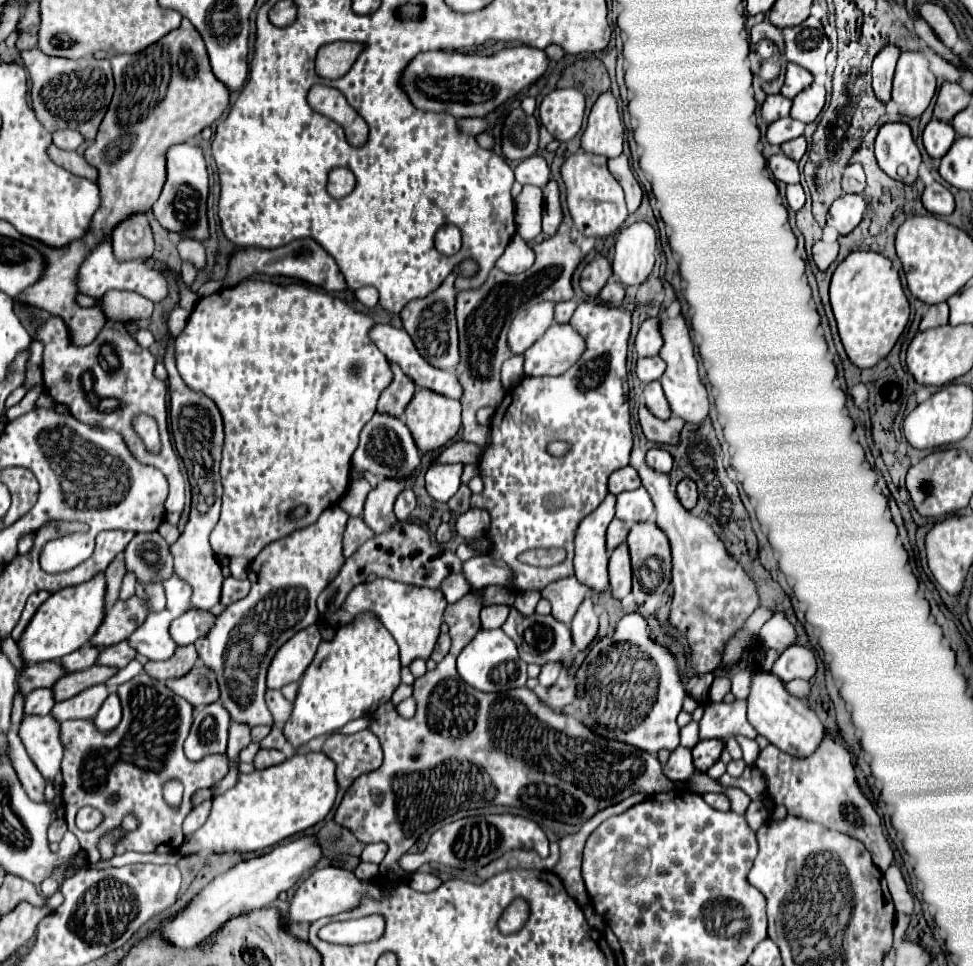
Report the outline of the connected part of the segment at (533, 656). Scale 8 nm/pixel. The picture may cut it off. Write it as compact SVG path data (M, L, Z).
M511 608L511 614L509 614L507 622L501 626L501 630L515 640L521 658L529 664L541 666L547 662L561 662L563 666L569 666L573 660L573 656L571 656L571 632L565 624L557 622L553 616L533 614L531 618L525 618L515 608Z

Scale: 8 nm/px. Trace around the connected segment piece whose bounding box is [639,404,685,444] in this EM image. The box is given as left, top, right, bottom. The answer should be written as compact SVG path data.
M645 404L639 406L639 422L643 428L643 434L651 440L651 442L659 442L659 444L677 444L679 442L679 432L683 428L683 420L671 416L669 420L659 420L657 416L653 416Z

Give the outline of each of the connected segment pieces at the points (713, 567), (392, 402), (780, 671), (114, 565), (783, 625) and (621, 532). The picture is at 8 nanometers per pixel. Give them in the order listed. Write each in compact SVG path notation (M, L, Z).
M641 464L637 468L637 474L643 482L643 488L649 492L655 504L657 526L667 534L671 542L673 552L671 582L675 586L675 596L669 622L671 626L685 632L691 644L695 670L699 674L713 672L721 660L725 642L741 628L741 624L759 604L753 580L727 554L725 544L713 534L711 526L683 508L675 490L671 488L669 474L657 474L647 464Z
M389 362L391 370L393 370L393 382L381 392L377 410L381 412L389 412L393 416L401 416L403 408L409 404L413 392L415 392L415 382L403 374L403 370L399 368L397 362Z
M791 646L789 650L785 650L771 668L771 672L777 674L783 682L791 682L795 678L809 680L815 674L815 670L817 670L815 656L811 650L803 646Z
M121 552L121 554L117 554L117 558L113 558L113 562L105 570L105 576L107 576L107 600L105 600L105 604L107 604L107 608L115 604L125 572L127 572L125 560L123 560L123 552Z
M777 612L771 620L763 624L759 642L761 646L773 646L779 652L783 652L791 644L795 644L795 628L787 622L787 618L781 612Z
M613 518L613 522L607 528L607 548L613 550L619 544L623 544L627 540L627 534L629 534L629 528L619 518Z

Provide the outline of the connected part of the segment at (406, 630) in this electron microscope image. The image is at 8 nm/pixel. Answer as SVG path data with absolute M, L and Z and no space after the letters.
M379 578L373 584L359 584L349 592L349 598L343 602L341 610L335 610L335 614L329 618L329 622L335 622L335 626L345 626L353 622L359 614L373 612L379 622L387 628L387 632L395 638L401 650L401 666L409 666L413 660L423 658L429 660L437 636L439 636L439 626L443 618L447 602L445 596L439 589L426 587L409 586L393 580Z

